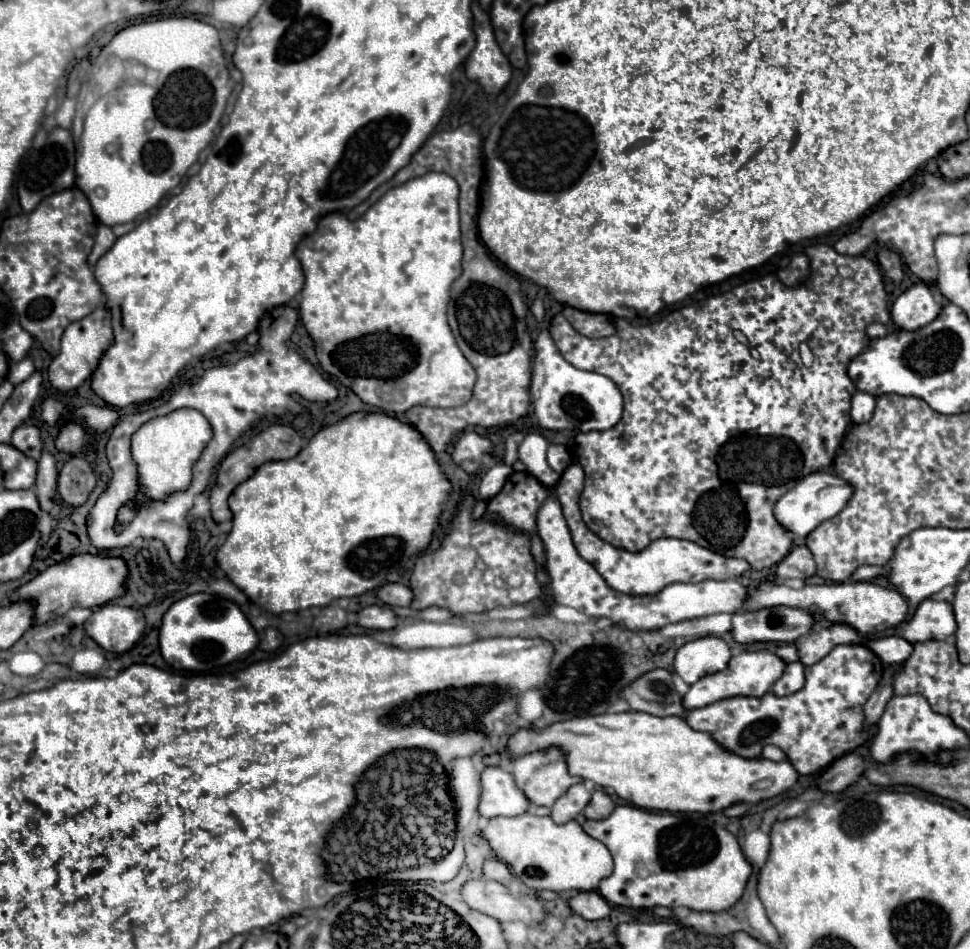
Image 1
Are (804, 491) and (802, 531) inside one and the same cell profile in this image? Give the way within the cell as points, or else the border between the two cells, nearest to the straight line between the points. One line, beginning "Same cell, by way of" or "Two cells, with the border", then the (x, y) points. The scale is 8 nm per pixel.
Same cell, by way of (801, 522)

